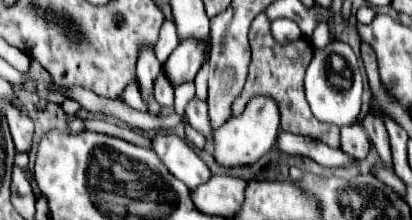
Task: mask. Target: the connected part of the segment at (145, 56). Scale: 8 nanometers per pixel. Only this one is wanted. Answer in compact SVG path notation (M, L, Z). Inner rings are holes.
M144 47L138 57L138 63L136 63L136 77L140 83L140 95L146 103L152 97L152 91L154 91L152 85L154 85L154 77L158 77L158 73L162 73L162 65L154 57L152 47Z

